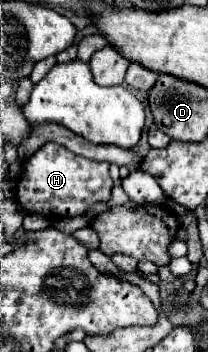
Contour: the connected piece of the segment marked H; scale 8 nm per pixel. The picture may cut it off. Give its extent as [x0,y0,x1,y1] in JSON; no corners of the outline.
[16,143,112,219]

